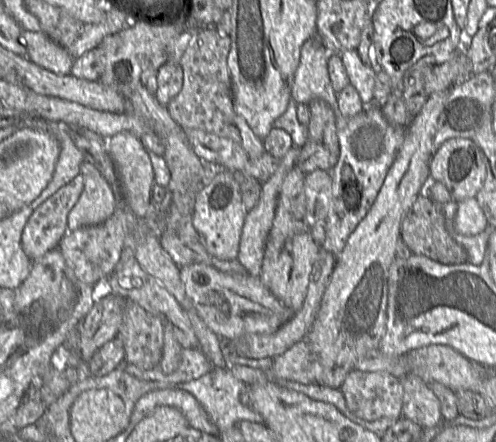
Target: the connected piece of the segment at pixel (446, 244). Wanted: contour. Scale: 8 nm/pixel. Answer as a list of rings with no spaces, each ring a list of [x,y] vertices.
[[[425,194],[419,195],[401,222],[400,238],[412,254],[423,255],[434,261],[447,264],[462,264],[467,261],[465,249],[459,245],[448,231],[441,204]]]

